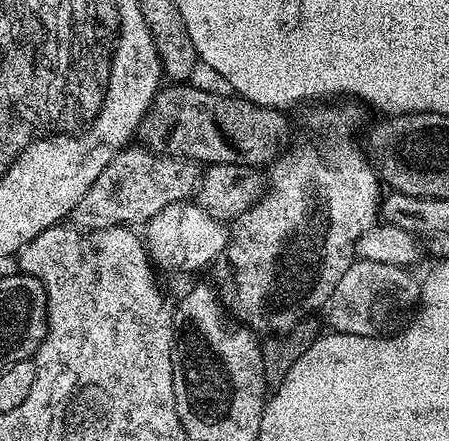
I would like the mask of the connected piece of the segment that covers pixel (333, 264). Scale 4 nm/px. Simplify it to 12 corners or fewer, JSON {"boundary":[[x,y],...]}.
{"boundary":[[287,149],[230,228],[242,322],[326,308],[381,219],[361,150],[335,171]]}

